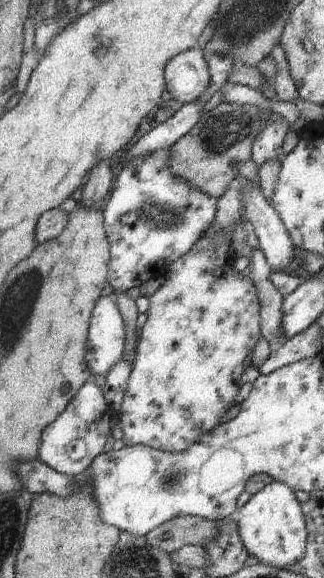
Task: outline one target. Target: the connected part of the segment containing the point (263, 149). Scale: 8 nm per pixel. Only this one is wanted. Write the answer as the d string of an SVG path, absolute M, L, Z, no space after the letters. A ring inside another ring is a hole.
M287 121L266 122L253 142L251 160L254 166L259 169L265 162L277 160L279 154L283 153L282 148L290 131L290 123Z

